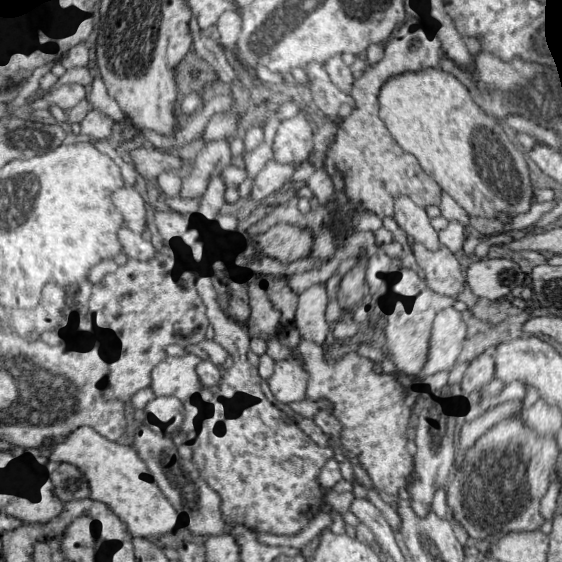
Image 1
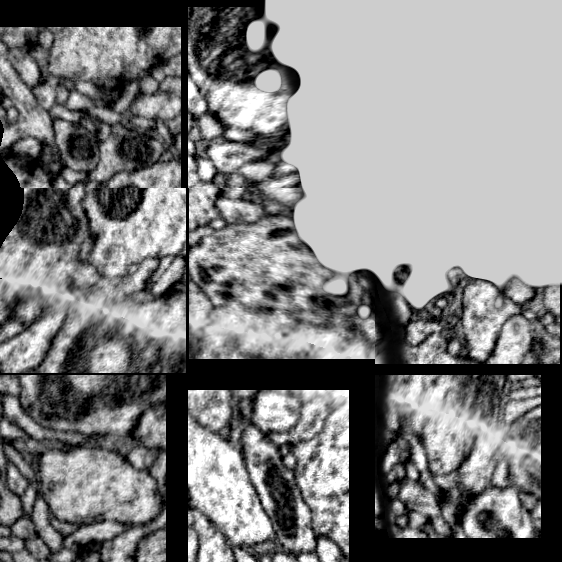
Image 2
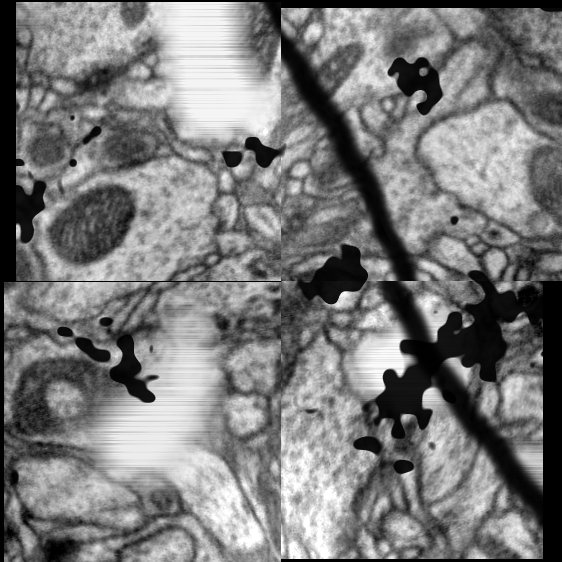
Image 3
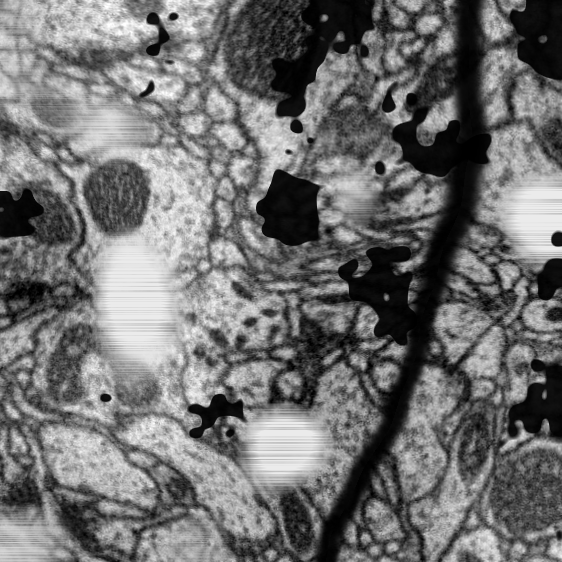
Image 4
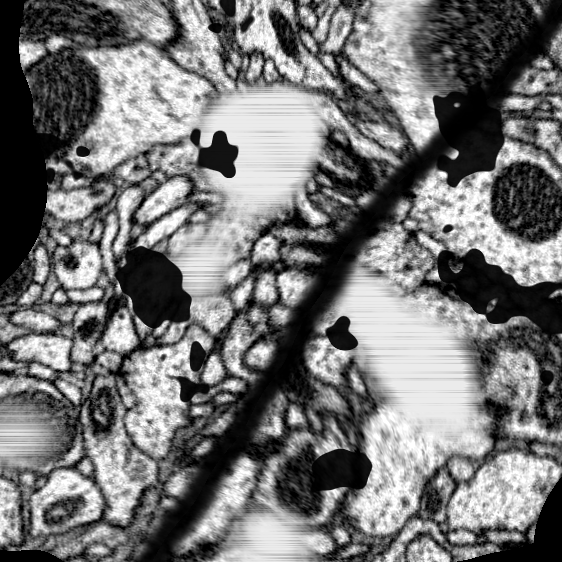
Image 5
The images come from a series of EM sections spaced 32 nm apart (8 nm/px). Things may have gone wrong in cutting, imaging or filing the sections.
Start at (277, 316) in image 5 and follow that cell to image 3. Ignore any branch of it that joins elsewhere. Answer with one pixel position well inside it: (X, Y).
(344, 319)

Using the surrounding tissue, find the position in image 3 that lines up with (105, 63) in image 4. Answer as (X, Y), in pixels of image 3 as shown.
(107, 82)

